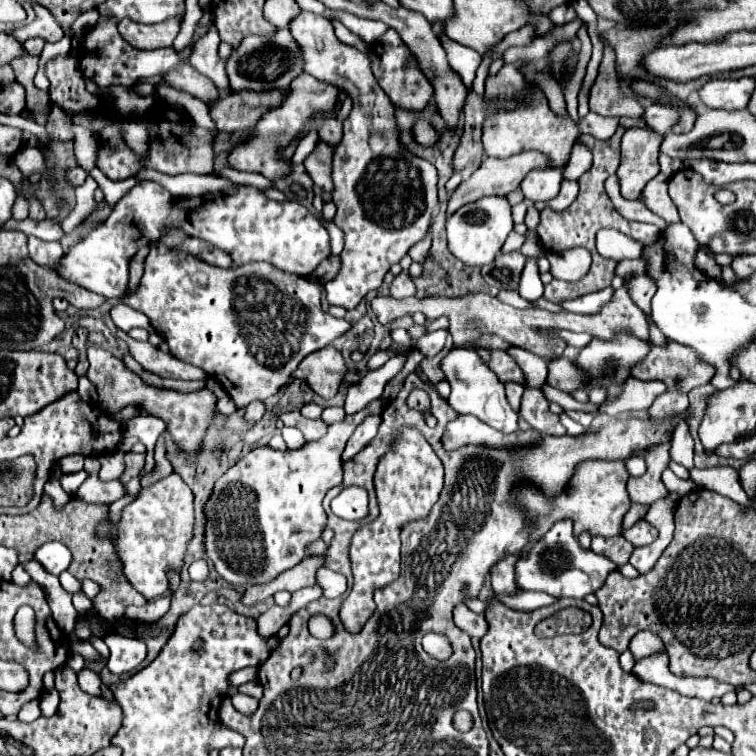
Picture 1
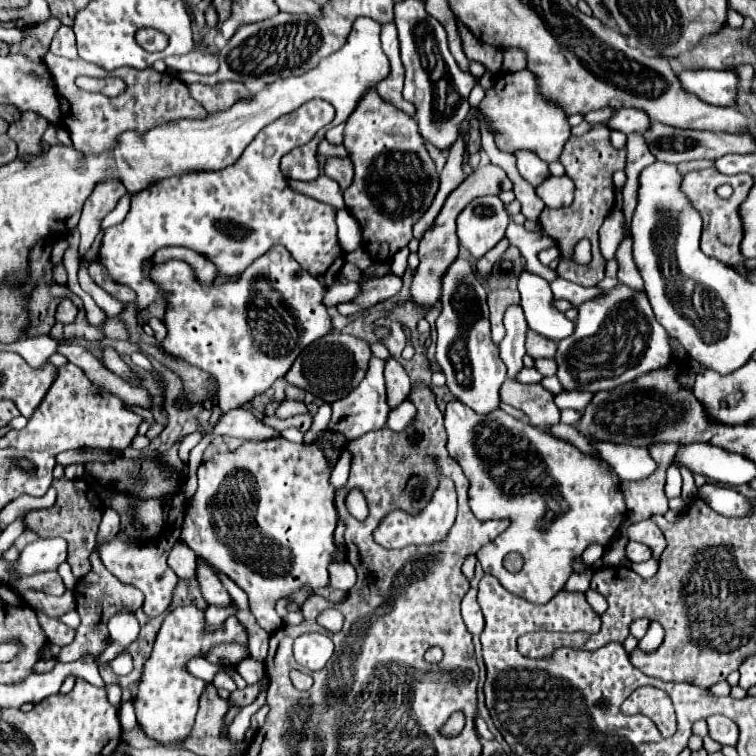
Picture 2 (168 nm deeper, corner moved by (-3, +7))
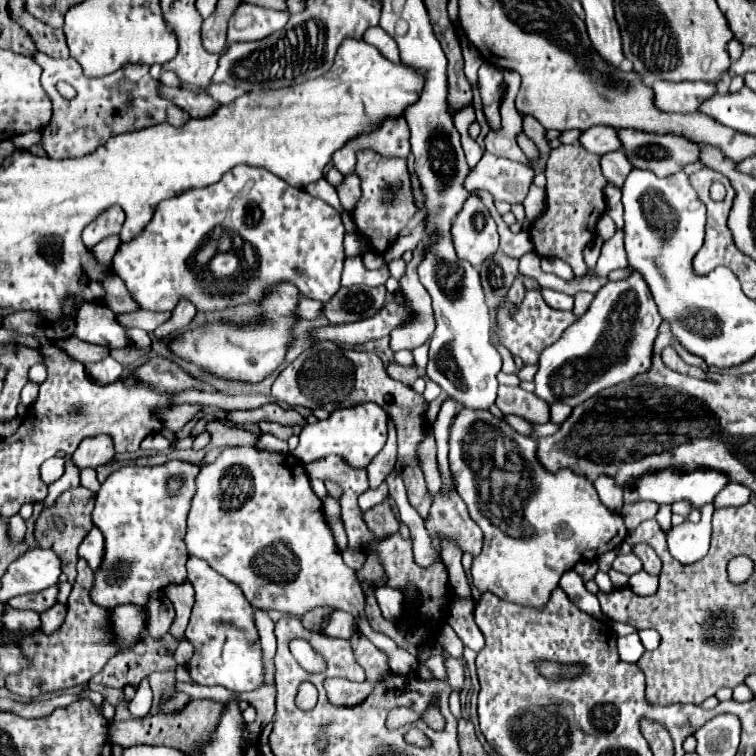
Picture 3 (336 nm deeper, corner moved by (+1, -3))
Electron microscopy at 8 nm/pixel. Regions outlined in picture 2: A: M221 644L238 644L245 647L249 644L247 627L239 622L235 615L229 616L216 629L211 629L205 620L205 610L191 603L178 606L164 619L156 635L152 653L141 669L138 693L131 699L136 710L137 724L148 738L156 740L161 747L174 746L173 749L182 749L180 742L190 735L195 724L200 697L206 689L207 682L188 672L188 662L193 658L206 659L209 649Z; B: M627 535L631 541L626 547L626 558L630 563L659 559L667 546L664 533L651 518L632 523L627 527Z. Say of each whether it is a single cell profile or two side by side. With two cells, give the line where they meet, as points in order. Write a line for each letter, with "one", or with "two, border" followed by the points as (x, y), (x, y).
A: one
B: two, border (631, 541), (635, 540), (645, 543), (650, 548), (654, 557)

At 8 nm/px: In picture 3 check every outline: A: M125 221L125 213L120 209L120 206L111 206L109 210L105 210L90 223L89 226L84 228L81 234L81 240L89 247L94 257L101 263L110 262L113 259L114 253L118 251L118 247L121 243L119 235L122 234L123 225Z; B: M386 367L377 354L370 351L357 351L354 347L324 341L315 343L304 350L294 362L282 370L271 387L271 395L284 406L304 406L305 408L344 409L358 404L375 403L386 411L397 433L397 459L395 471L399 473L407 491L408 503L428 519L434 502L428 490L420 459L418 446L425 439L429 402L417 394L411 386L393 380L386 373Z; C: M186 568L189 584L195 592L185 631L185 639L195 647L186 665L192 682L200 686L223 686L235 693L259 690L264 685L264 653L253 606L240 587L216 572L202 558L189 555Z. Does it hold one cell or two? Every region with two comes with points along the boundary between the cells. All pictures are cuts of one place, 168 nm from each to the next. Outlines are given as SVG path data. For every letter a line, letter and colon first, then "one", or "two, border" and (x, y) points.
A: two, border (118, 235), (110, 235), (89, 247)
B: one
C: one

